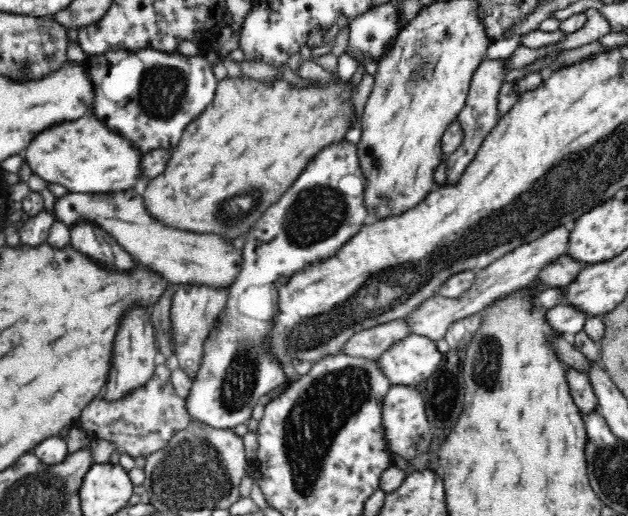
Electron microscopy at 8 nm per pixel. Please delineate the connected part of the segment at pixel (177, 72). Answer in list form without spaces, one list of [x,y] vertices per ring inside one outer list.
[[[152,48],[113,50],[88,56],[81,65],[91,77],[96,98],[89,114],[102,120],[114,132],[128,138],[141,151],[141,156],[153,149],[175,149],[188,124],[205,112],[205,108],[213,102],[218,83],[211,65],[202,54],[185,56],[179,51],[159,52]]]

